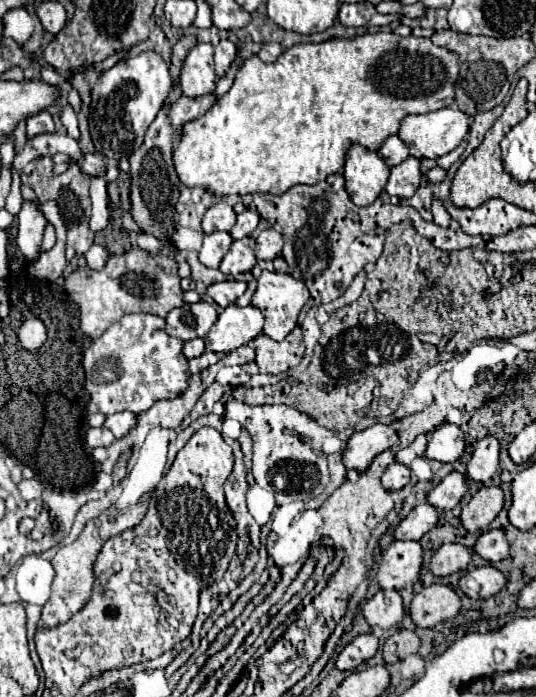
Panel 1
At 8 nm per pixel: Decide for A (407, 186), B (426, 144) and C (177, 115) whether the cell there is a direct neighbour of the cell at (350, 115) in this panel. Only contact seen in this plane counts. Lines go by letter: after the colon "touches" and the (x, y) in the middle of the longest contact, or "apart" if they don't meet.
A: apart
B: touches (421, 113)
C: touches (196, 118)

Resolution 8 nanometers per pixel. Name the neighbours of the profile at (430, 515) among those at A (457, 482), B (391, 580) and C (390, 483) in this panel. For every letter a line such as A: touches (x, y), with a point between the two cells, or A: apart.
A: touches (433, 506)
B: touches (406, 540)
C: apart

